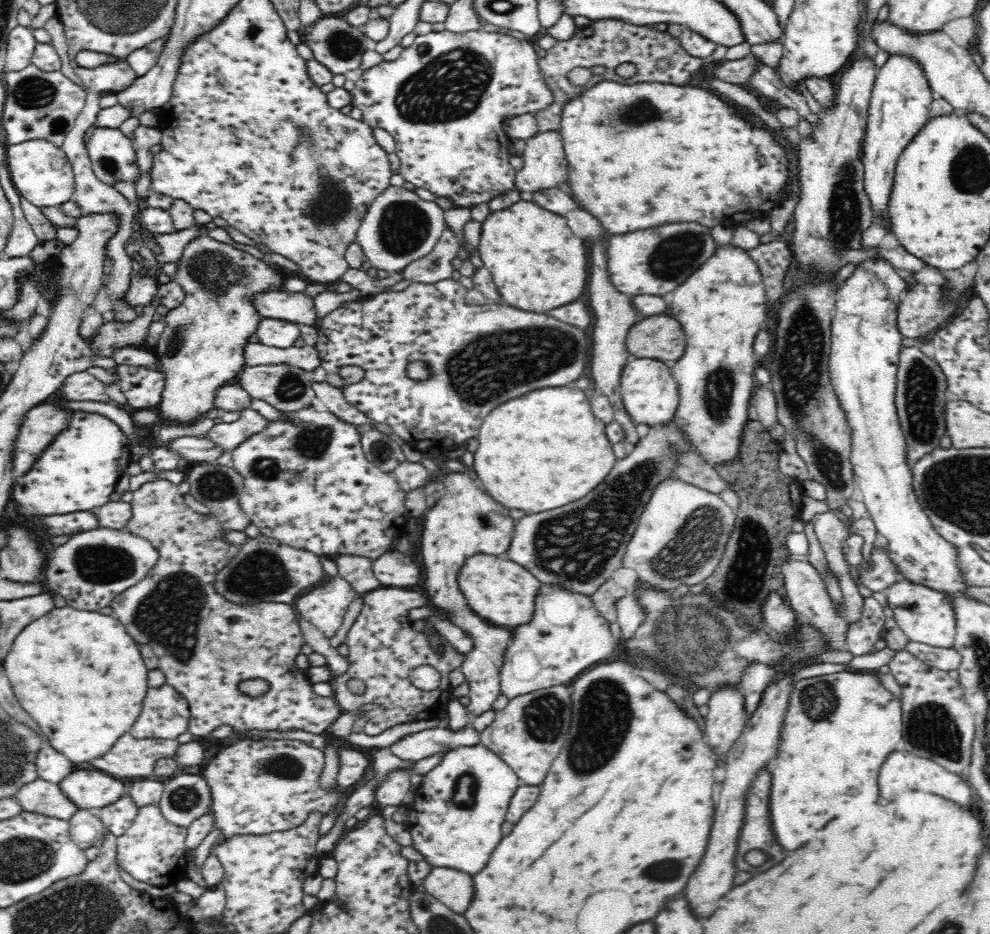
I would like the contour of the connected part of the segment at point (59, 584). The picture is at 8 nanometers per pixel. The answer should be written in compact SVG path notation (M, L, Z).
M99 527L70 536L68 542L62 546L49 548L47 562L42 572L44 586L48 593L61 596L72 608L98 612L100 608L111 606L113 600L122 592L143 580L158 560L159 553L149 540L135 536L127 530Z

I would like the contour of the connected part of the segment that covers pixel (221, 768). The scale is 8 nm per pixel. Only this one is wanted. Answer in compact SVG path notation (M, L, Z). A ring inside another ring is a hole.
M240 739L235 743L228 741L223 744L218 744L216 747L216 754L214 754L212 758L206 760L202 767L203 769L201 770L201 773L211 789L212 804L210 806L210 813L214 817L214 822L216 822L220 827L220 830L222 830L225 839L238 835L259 835L280 830L290 830L290 828L300 826L311 812L318 811L322 813L322 816L327 815L327 812L330 812L330 809L334 809L334 806L338 804L338 800L340 800L340 797L342 796L336 789L327 792L320 787L318 779L324 768L324 753L322 750L314 748L300 740Z

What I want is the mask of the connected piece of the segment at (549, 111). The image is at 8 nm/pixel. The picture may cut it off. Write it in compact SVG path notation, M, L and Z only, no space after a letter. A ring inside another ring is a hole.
M618 19L590 21L586 26L578 28L570 40L556 41L554 47L546 52L546 57L539 59L540 71L555 99L550 107L535 115L539 132L559 132L564 106L578 96L578 87L567 81L571 70L603 66L606 68L604 74L594 76L594 82L590 86L608 80L618 80L622 84L624 78L616 76L615 71L624 63L636 65L636 74L632 76L634 84L654 82L689 85L690 80L702 76L704 68L704 59L691 58L680 46L679 40L673 39L667 31L658 31L650 25L638 26Z

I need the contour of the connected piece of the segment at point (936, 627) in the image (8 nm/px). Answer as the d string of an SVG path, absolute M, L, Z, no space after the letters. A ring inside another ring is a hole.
M903 579L884 590L881 599L900 630L906 634L910 641L922 642L937 648L951 648L953 646L956 619L949 594L945 594L945 592L942 594L922 585L914 585Z

